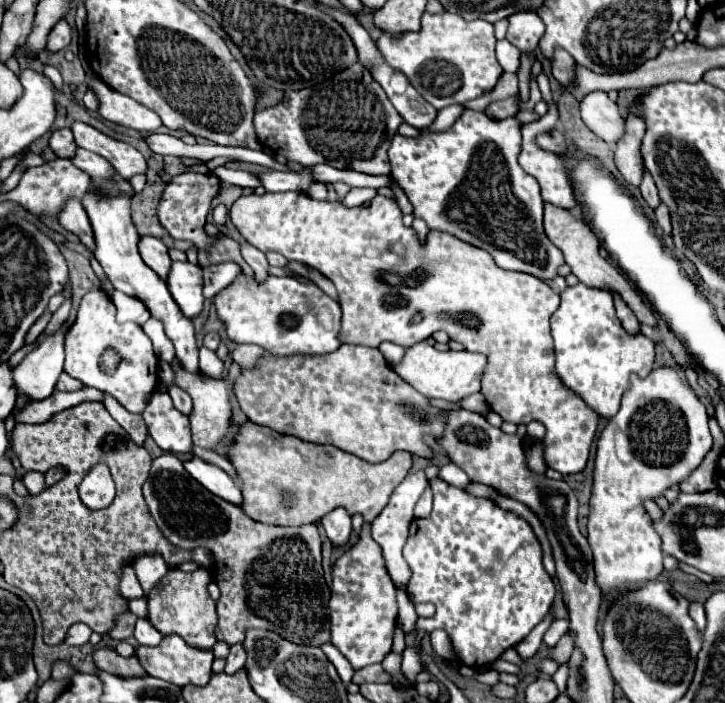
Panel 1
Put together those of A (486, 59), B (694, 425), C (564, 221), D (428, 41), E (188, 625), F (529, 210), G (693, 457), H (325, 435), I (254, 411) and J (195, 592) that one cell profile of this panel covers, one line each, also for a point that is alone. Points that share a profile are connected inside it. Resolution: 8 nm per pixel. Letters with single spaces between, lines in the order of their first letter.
A D
B G
C
E J
F
H I

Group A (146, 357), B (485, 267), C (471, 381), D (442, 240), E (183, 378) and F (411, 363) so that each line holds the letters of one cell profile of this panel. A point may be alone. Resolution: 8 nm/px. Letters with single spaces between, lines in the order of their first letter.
A
B D
C F
E

